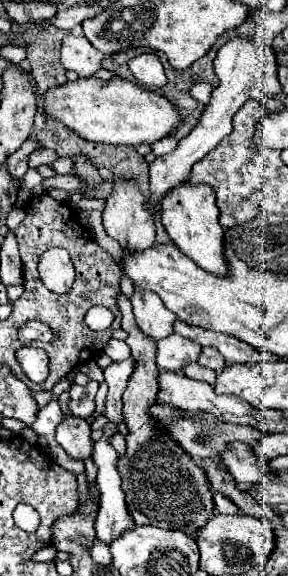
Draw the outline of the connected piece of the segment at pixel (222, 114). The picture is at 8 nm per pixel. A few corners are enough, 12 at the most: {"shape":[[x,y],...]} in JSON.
{"shape":[[228,40],[214,58],[220,80],[178,148],[150,164],[158,200],[232,132],[232,116],[258,80],[256,48]]}

